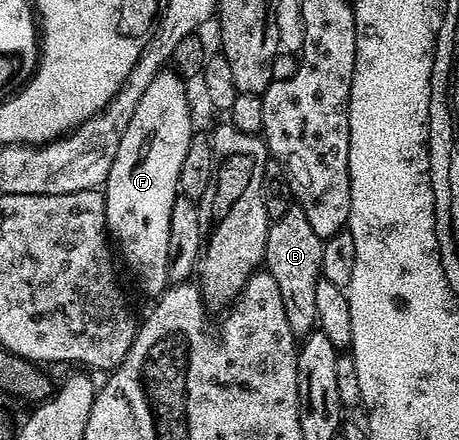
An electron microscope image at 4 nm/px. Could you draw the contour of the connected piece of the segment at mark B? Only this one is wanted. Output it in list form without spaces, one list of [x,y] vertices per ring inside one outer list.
[[[296,203],[280,215],[280,219],[269,222],[267,231],[265,272],[276,279],[280,287],[280,299],[284,299],[284,315],[288,315],[288,327],[292,327],[295,338],[301,339],[315,332],[318,324],[316,315],[316,283],[322,275],[323,238],[312,231],[308,215]]]

